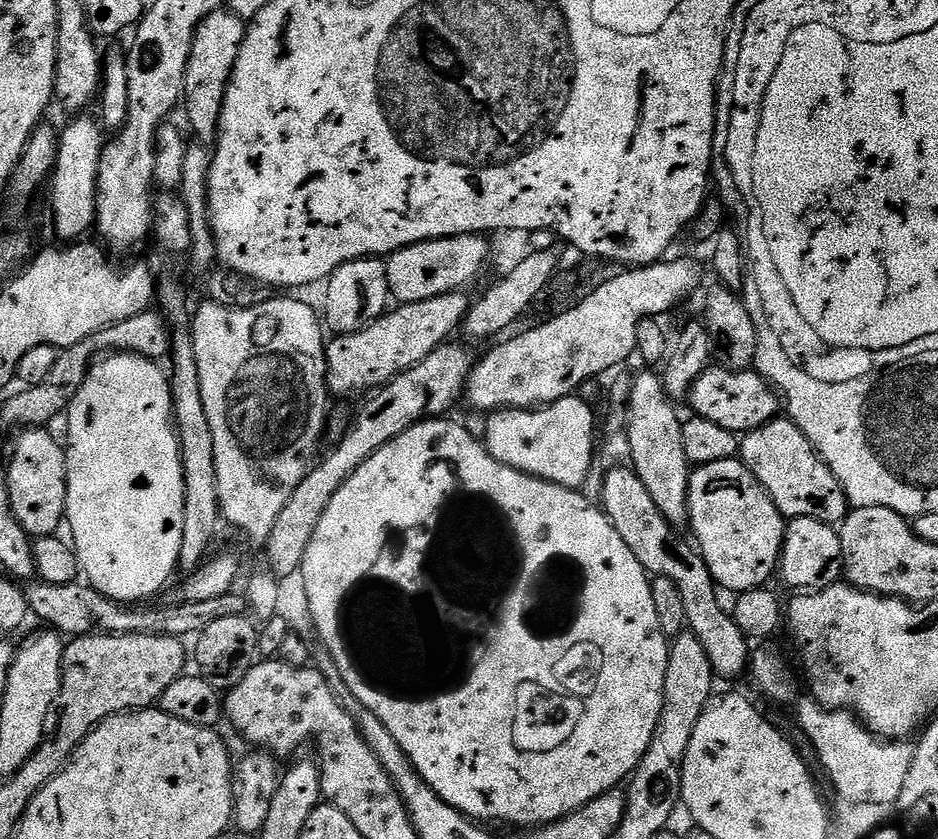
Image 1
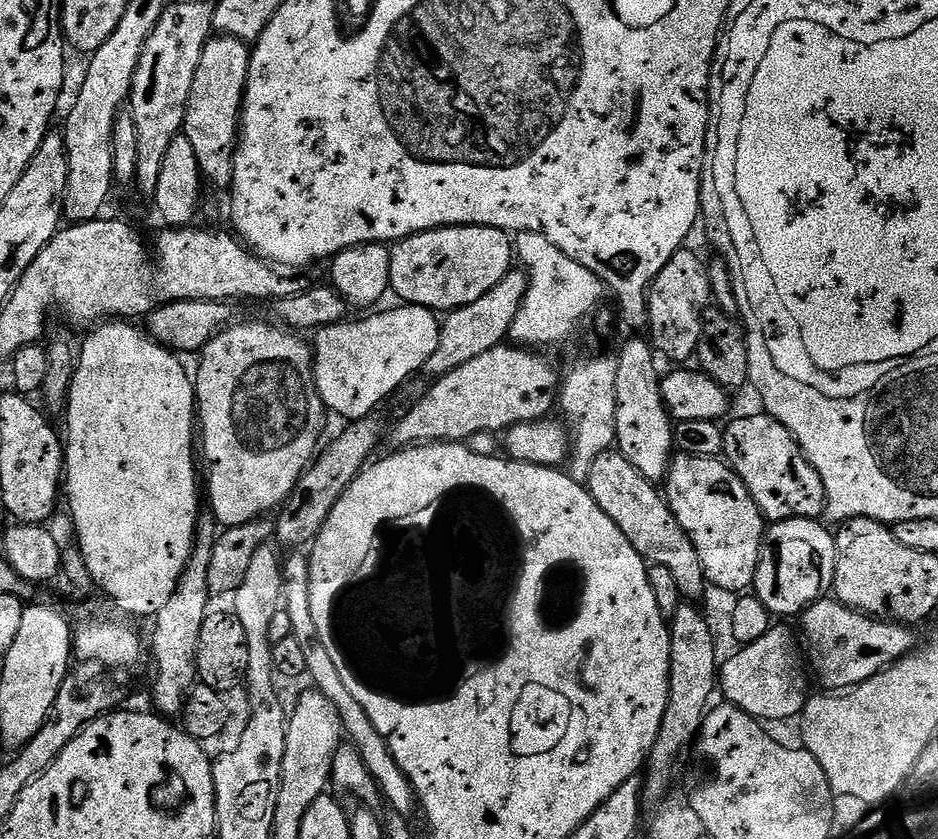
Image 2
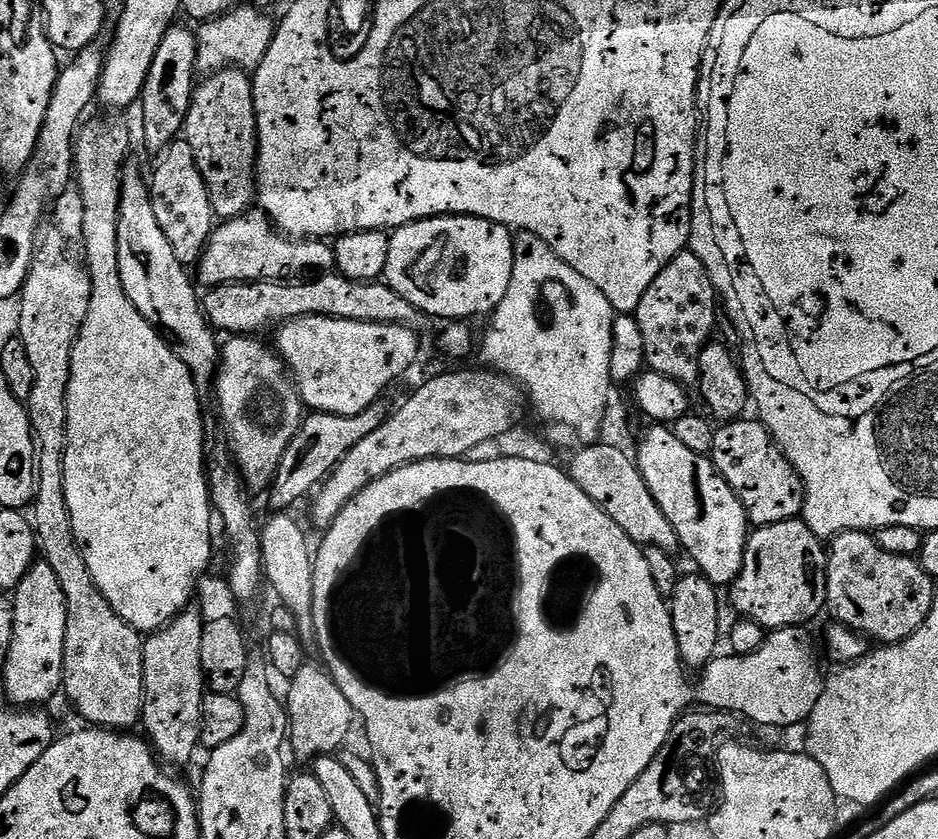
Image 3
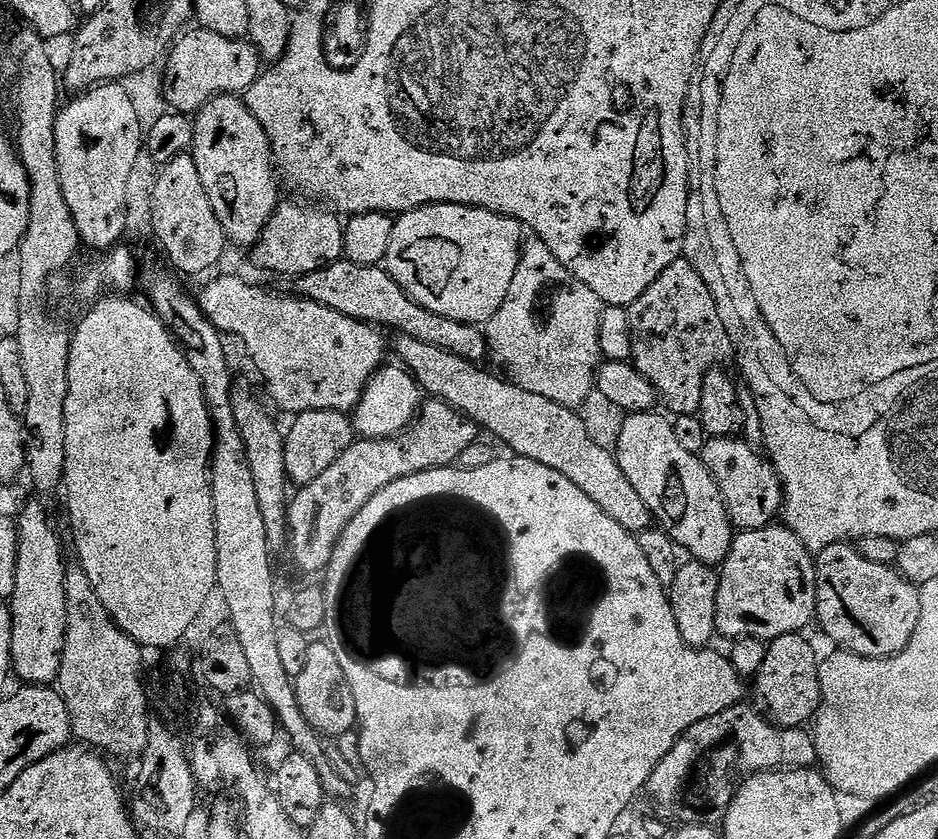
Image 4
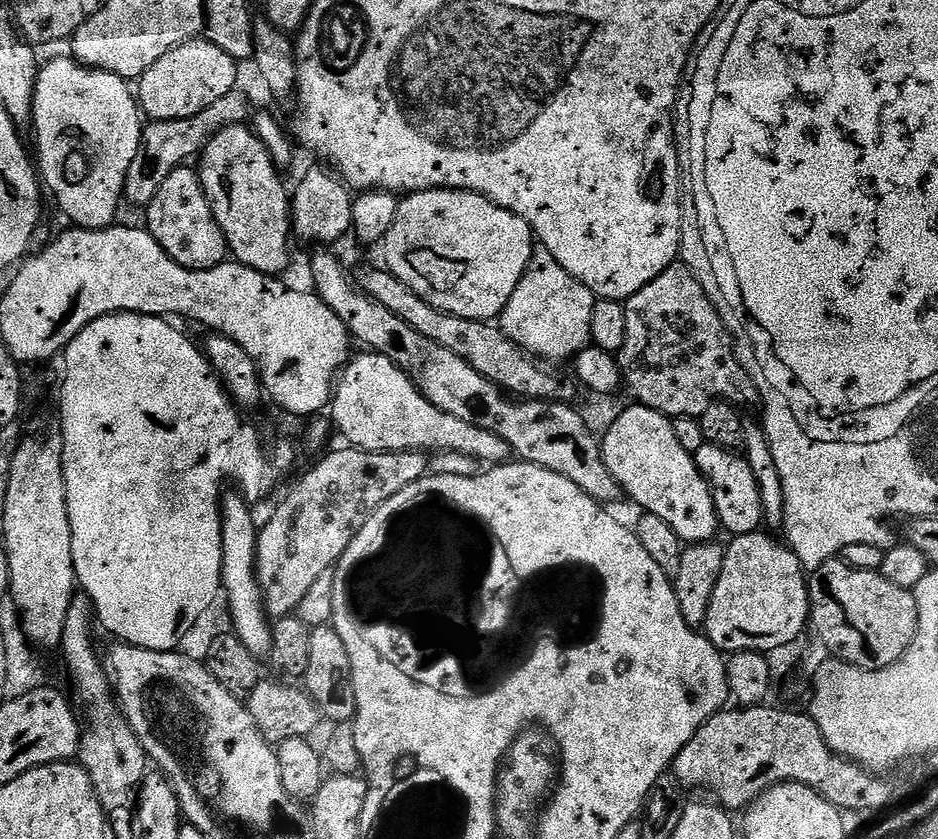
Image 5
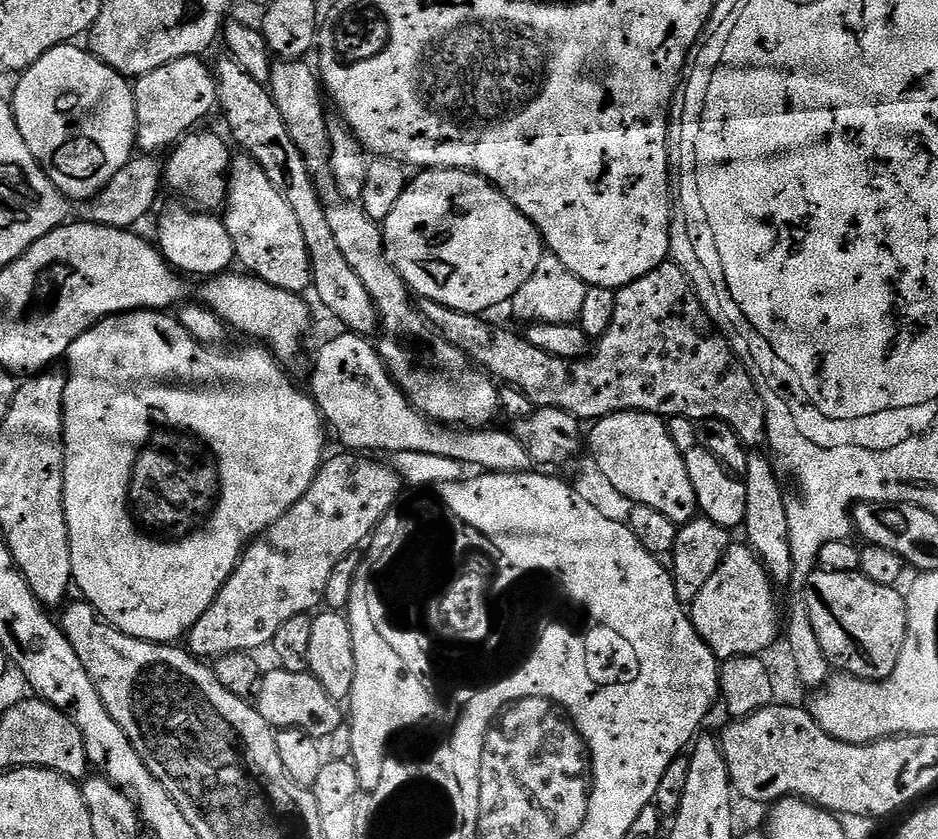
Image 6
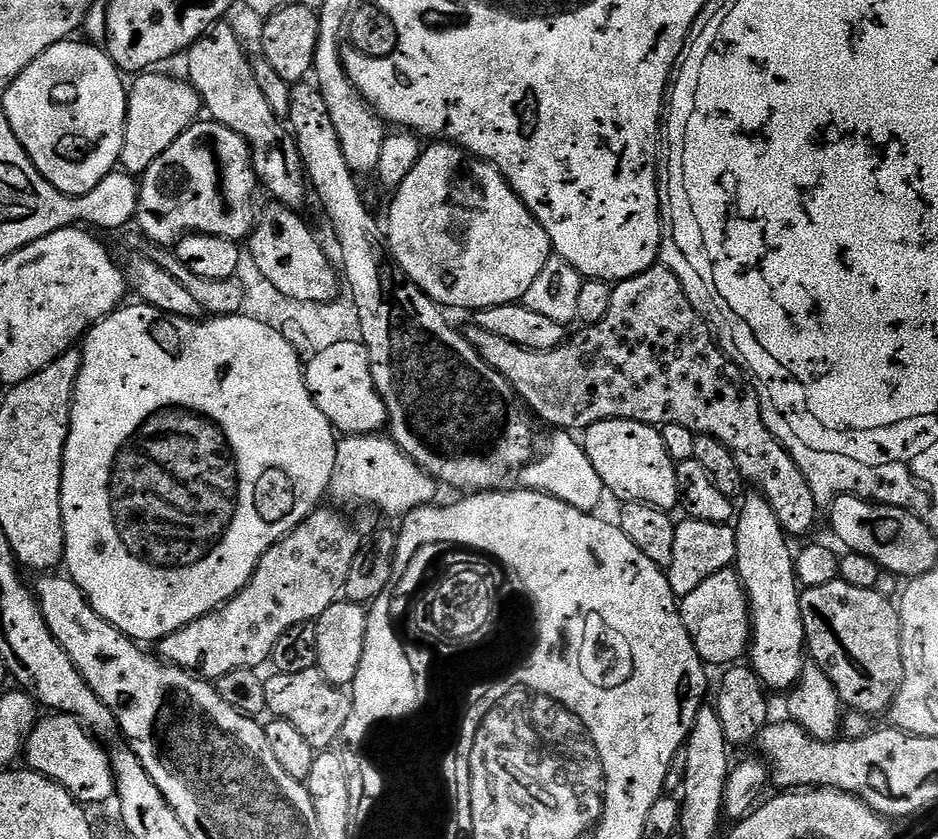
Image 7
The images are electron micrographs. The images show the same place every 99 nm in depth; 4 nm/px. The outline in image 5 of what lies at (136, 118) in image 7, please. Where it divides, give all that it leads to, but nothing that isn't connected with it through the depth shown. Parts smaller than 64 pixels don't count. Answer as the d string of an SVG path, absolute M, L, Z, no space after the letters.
M197 38L170 50L170 54L158 58L158 62L154 66L150 66L150 70L146 70L146 74L138 81L138 103L143 115L149 121L155 122L157 120L193 118L196 114L201 114L202 110L213 105L218 98L237 91L236 79L239 78L240 72L236 68L239 68L237 60L230 58L230 54L226 54L226 50L218 50L218 46L214 46L207 38Z

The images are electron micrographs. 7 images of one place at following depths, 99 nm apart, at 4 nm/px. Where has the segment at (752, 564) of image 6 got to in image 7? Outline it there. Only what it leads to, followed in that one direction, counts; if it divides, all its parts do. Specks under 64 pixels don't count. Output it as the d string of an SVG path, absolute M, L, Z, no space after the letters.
M732 568L706 578L691 594L679 601L680 617L705 665L732 666L745 659L752 642L752 614L748 611L748 595L740 575Z

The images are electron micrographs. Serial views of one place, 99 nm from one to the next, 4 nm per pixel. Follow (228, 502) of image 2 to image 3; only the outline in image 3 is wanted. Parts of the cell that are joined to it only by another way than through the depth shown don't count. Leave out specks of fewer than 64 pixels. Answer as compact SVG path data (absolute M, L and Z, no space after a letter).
M232 336L229 344L223 345L214 389L226 447L236 471L252 490L273 487L279 464L306 417L306 405L287 364L260 340L263 339Z

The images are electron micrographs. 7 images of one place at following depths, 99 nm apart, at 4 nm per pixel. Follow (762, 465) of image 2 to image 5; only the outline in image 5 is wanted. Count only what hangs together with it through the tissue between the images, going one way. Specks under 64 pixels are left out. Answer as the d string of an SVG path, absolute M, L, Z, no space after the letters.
M707 442L702 446L702 450L698 450L694 455L704 481L712 485L712 497L720 519L720 528L728 531L729 537L745 536L751 532L761 531L764 511L762 498L758 494L758 481L754 479L754 470L750 470L748 461L743 455Z

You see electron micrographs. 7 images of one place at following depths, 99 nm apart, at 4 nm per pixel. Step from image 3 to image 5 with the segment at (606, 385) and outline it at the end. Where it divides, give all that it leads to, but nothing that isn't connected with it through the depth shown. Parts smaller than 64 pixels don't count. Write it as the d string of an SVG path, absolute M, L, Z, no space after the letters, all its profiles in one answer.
M536 246L533 247L530 262L518 282L518 288L514 290L514 294L510 294L510 302L506 302L504 311L498 317L498 327L537 361L568 362L590 344L590 324L594 318L596 302L597 297L593 296L592 291L578 282L578 278L562 270L550 250Z

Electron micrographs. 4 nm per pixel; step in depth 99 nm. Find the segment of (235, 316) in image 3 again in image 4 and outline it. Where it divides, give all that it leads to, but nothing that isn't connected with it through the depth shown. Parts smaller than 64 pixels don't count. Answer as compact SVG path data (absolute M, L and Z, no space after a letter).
M345 258L322 270L314 270L308 276L299 277L298 284L298 292L303 299L318 302L351 320L379 326L381 329L393 328L393 333L426 342L426 346L438 346L438 350L446 350L458 358L469 360L471 364L480 364L483 356L489 355L485 333L477 325L454 318L442 318L442 314L426 310L426 306L410 298L406 290L398 286L391 274L375 264L362 266Z

